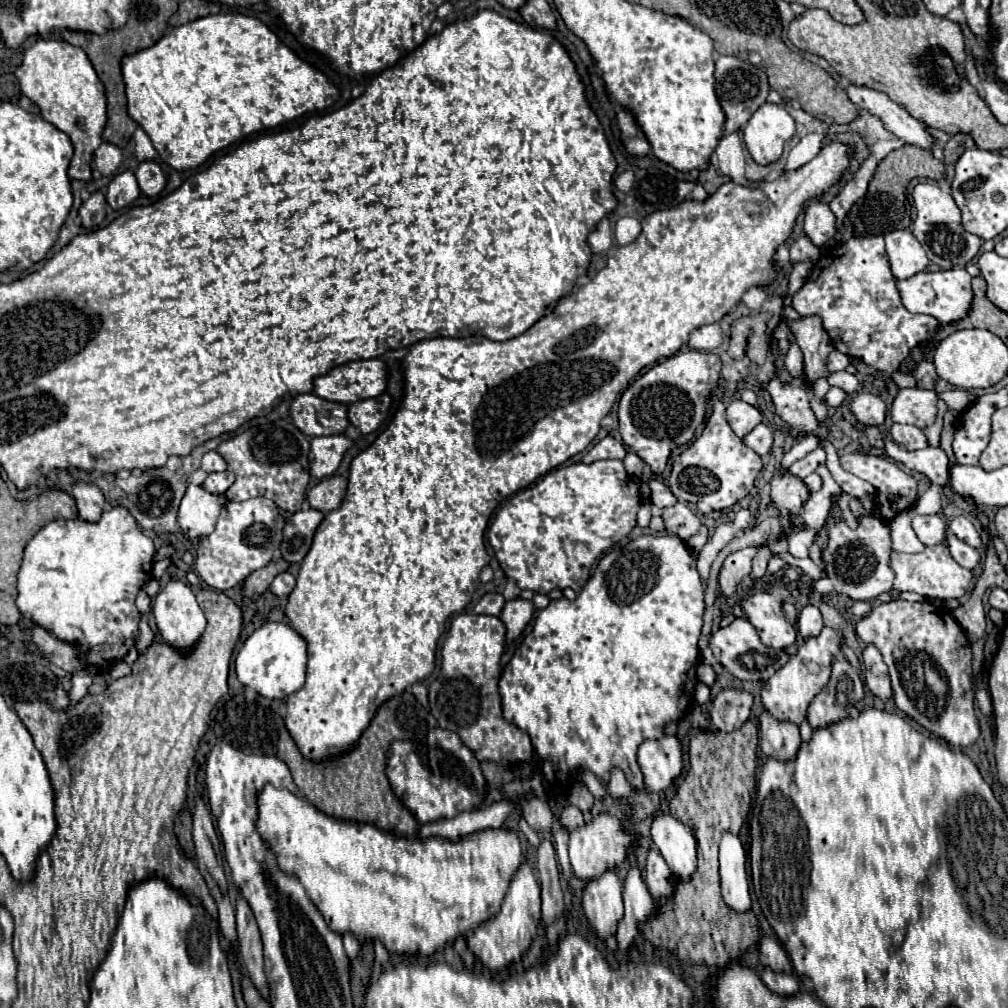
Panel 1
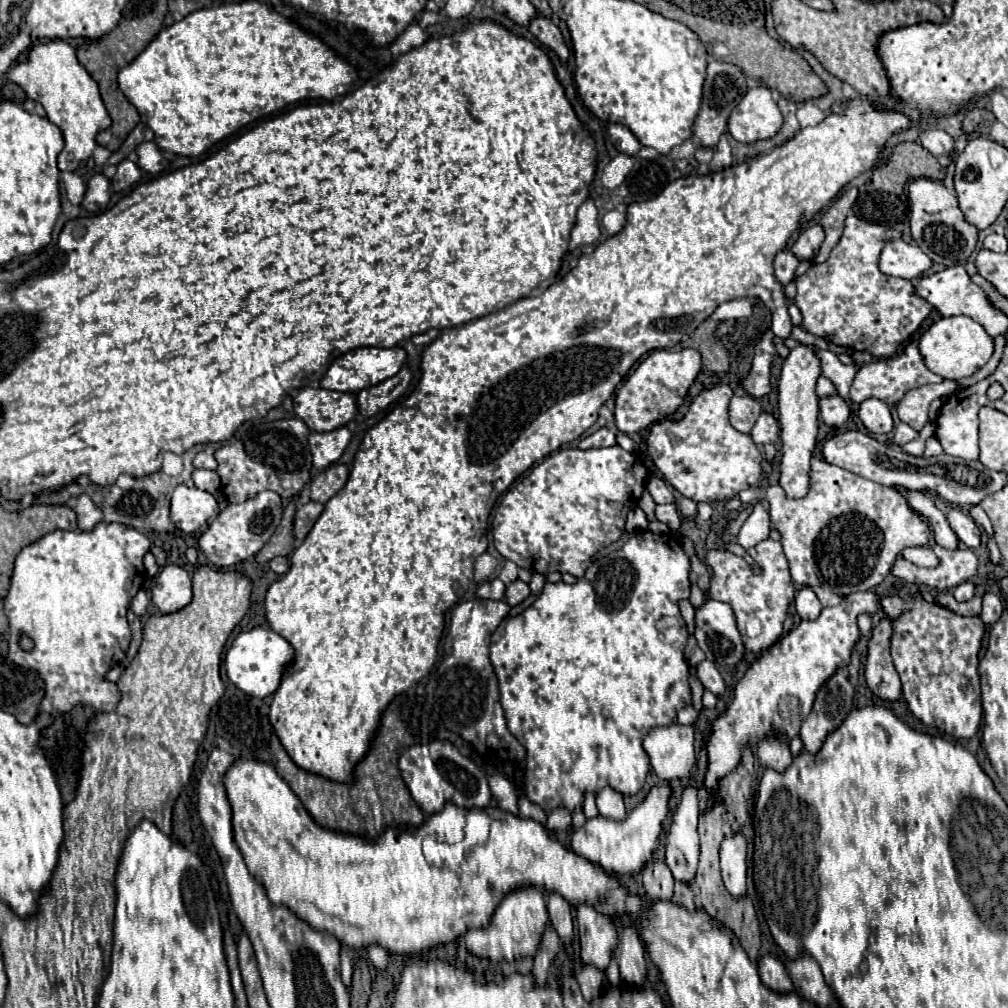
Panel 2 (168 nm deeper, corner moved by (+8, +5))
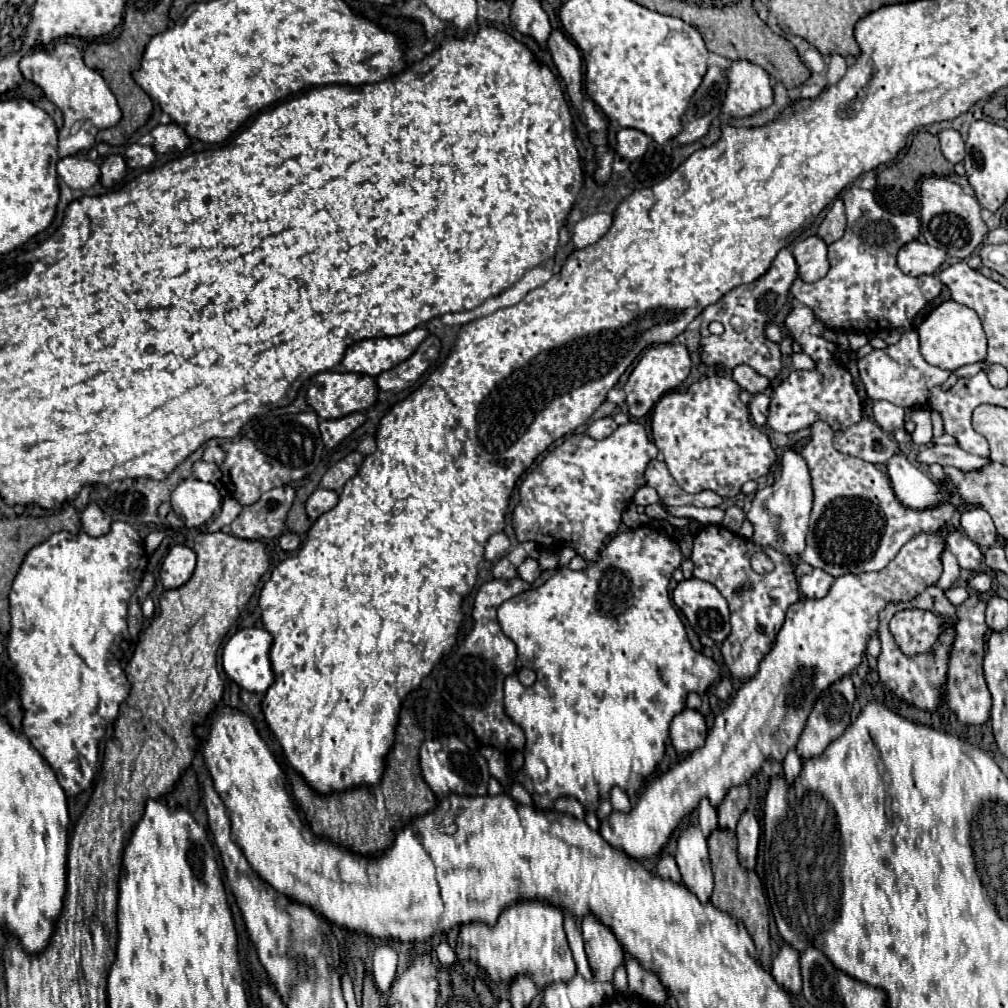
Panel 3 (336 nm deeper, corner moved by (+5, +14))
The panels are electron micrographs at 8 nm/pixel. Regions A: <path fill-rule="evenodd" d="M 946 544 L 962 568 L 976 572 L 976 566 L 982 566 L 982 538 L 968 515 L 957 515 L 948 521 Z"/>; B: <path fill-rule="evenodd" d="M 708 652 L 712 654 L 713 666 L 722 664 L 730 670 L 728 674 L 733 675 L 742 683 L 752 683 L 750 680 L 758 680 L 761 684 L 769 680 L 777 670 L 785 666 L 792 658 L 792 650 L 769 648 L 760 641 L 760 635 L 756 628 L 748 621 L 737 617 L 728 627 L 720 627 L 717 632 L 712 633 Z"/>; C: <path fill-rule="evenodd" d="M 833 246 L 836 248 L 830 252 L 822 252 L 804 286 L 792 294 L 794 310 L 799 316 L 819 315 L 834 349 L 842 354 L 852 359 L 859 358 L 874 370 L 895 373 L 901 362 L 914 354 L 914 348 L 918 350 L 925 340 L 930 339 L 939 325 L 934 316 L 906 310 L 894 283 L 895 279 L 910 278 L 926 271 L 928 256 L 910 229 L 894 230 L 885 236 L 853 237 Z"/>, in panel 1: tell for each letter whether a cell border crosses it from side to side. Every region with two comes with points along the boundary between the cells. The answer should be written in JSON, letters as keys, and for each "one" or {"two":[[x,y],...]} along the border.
{"A":{"two":[[947,531],[951,531],[959,539],[980,549]]},"B":"one","C":{"two":[[884,236],[884,250],[891,274],[895,278]]}}

